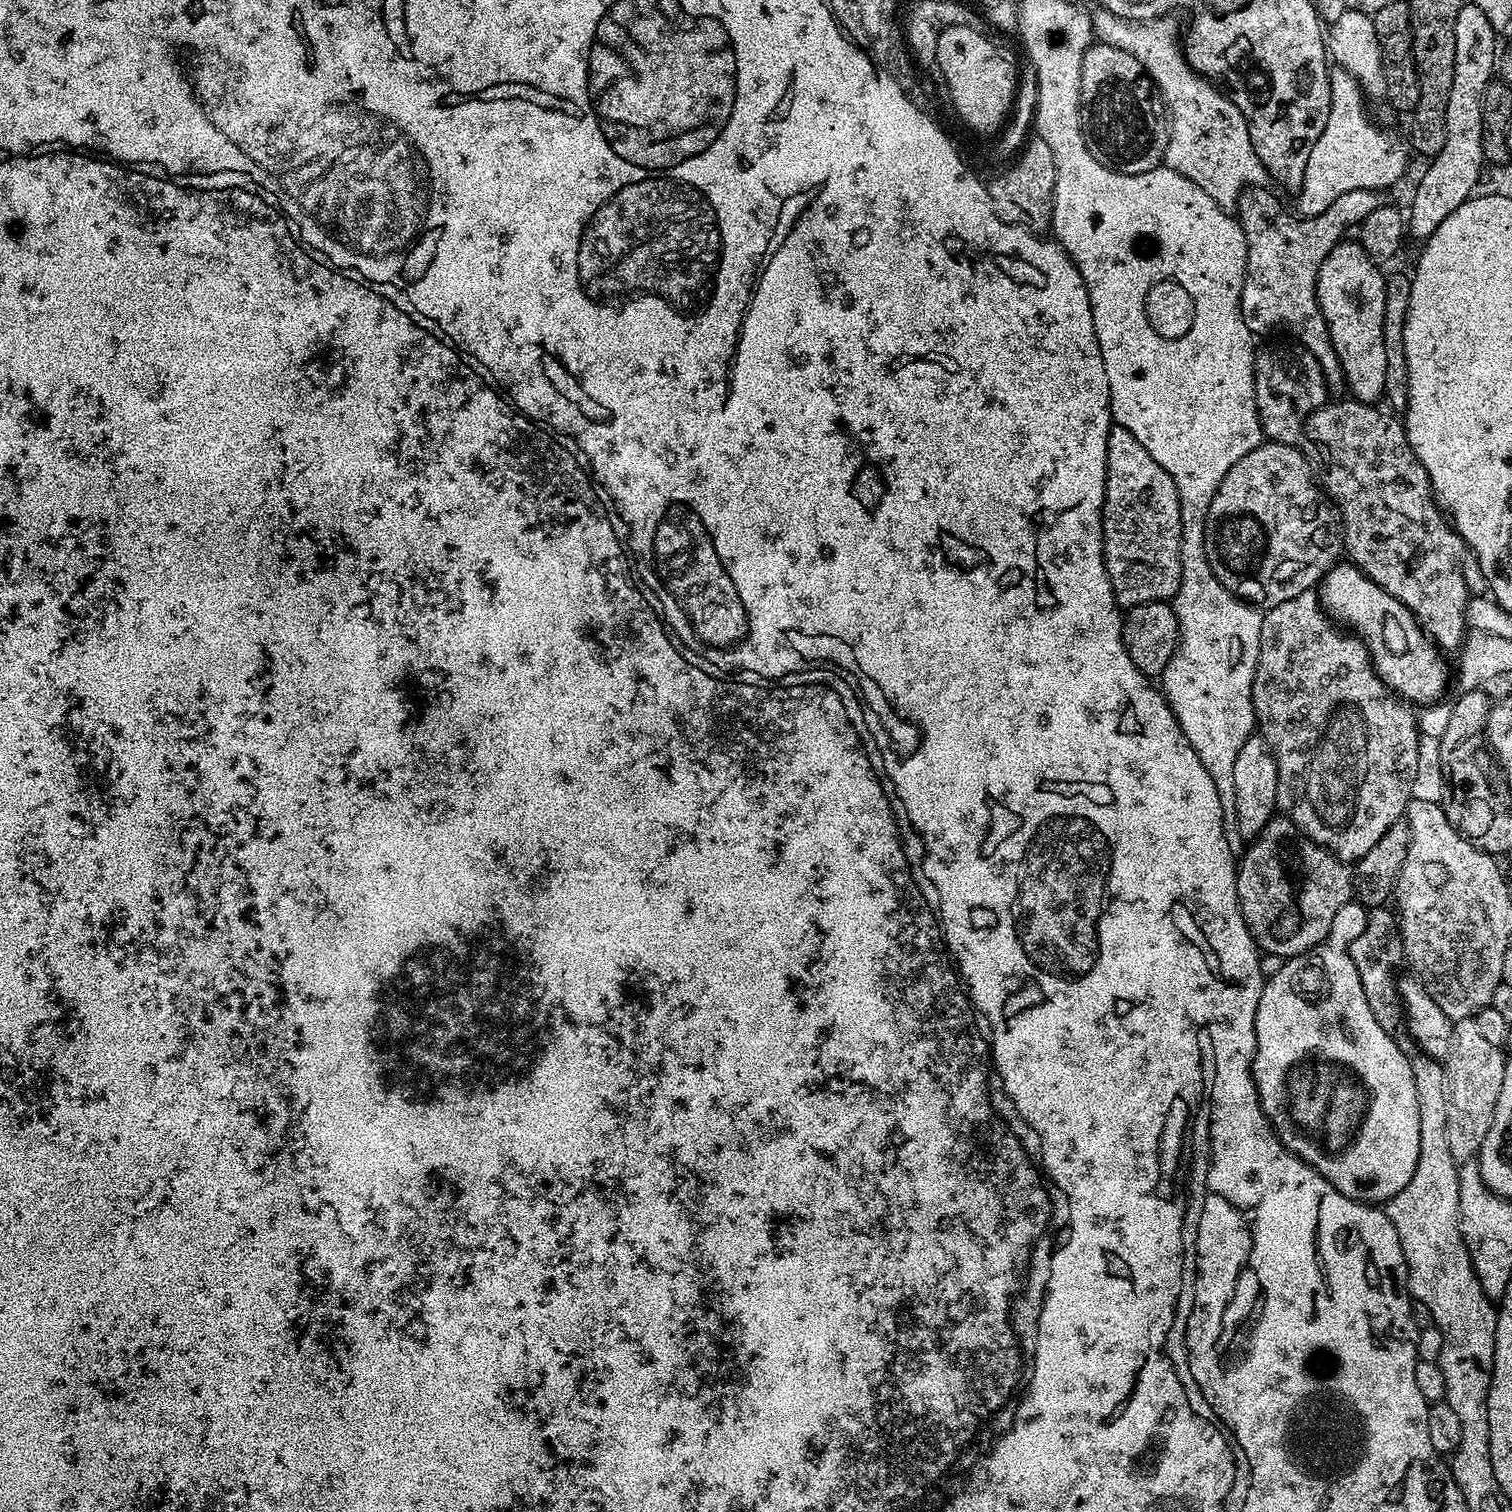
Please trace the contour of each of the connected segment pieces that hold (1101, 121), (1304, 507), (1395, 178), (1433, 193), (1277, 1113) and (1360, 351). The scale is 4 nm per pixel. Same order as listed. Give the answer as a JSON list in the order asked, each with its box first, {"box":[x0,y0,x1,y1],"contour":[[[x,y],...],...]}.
[{"box":[1080,42,1168,174],"contour":[[[1093,42],[1081,66],[1080,117],[1090,154],[1102,166],[1122,174],[1142,174],[1161,167],[1168,149],[1168,109],[1142,62],[1118,46]]]},{"box":[1204,442,1344,610],"contour":[[[1262,442],[1257,448],[1250,450],[1250,454],[1246,454],[1246,458],[1242,458],[1238,462],[1234,462],[1234,466],[1230,466],[1226,478],[1222,478],[1222,486],[1218,486],[1218,490],[1210,502],[1208,523],[1204,525],[1204,537],[1206,538],[1206,558],[1210,562],[1210,570],[1214,570],[1214,578],[1218,578],[1218,582],[1222,582],[1222,586],[1226,586],[1226,590],[1233,592],[1240,600],[1261,610],[1278,606],[1278,602],[1287,602],[1288,599],[1295,598],[1296,595],[1303,592],[1313,591],[1327,572],[1335,564],[1341,563],[1344,552],[1344,533],[1341,521],[1334,515],[1333,505],[1322,491],[1321,485],[1314,475],[1314,469],[1308,463],[1307,456],[1295,444]]]},{"box":[1298,68,1409,217],"contour":[[[1339,68],[1333,69],[1329,76],[1330,116],[1326,129],[1322,130],[1318,142],[1314,142],[1314,150],[1310,150],[1310,162],[1306,162],[1306,178],[1298,193],[1301,217],[1322,214],[1332,202],[1350,190],[1387,190],[1403,178],[1408,168],[1409,145],[1400,141],[1398,133],[1388,133],[1371,122],[1366,98],[1356,79]]]},{"box":[1406,2,1498,242],"contour":[[[1470,2],[1458,11],[1455,53],[1454,86],[1450,86],[1450,102],[1446,106],[1446,146],[1427,161],[1428,169],[1412,196],[1412,213],[1409,211],[1406,216],[1407,235],[1417,242],[1428,240],[1462,202],[1470,199],[1474,184],[1486,167],[1482,150],[1482,94],[1498,68],[1498,37],[1494,26],[1486,22],[1486,14]]]},{"box":[1252,902,1420,1205],"contour":[[[1350,902],[1334,914],[1334,922],[1330,922],[1328,937],[1320,944],[1314,945],[1297,956],[1287,957],[1281,963],[1278,974],[1267,977],[1264,981],[1262,998],[1258,998],[1258,1014],[1256,1015],[1256,1053],[1252,1063],[1252,1076],[1256,1079],[1256,1093],[1266,1118],[1272,1123],[1276,1137],[1284,1143],[1284,1149],[1294,1153],[1304,1164],[1310,1165],[1326,1182],[1330,1182],[1342,1194],[1351,1200],[1363,1200],[1365,1204],[1383,1205],[1410,1182],[1414,1174],[1414,1166],[1418,1166],[1418,1138],[1420,1123],[1418,1122],[1418,1090],[1414,1090],[1414,1072],[1409,1053],[1400,1049],[1397,1037],[1393,1033],[1382,1030],[1378,1026],[1374,1014],[1370,1011],[1370,1002],[1366,1002],[1366,990],[1362,990],[1362,978],[1358,978],[1358,966],[1354,966],[1354,958],[1348,948],[1366,930],[1369,909],[1359,902]]]},{"box":[1316,238,1386,404],"contour":[[[1345,238],[1334,246],[1334,250],[1330,250],[1330,254],[1326,254],[1326,262],[1322,262],[1322,270],[1318,270],[1318,282],[1316,283],[1318,306],[1322,310],[1322,318],[1326,318],[1330,342],[1334,346],[1334,354],[1338,354],[1338,362],[1340,363],[1340,369],[1344,372],[1347,391],[1364,404],[1376,404],[1383,397],[1384,387],[1386,386],[1386,345],[1382,342],[1382,314],[1386,314],[1386,276],[1385,273],[1380,273],[1380,268],[1381,265],[1372,260],[1370,254],[1366,254],[1366,250],[1360,243]]]}]

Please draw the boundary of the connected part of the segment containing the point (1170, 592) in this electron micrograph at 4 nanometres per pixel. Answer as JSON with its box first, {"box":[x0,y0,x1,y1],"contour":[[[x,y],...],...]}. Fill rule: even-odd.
{"box":[1104,423,1182,609],"contour":[[[1113,423],[1106,450],[1104,487],[1104,565],[1121,609],[1159,600],[1171,601],[1182,578],[1182,518],[1174,478],[1150,458],[1150,450]]]}

